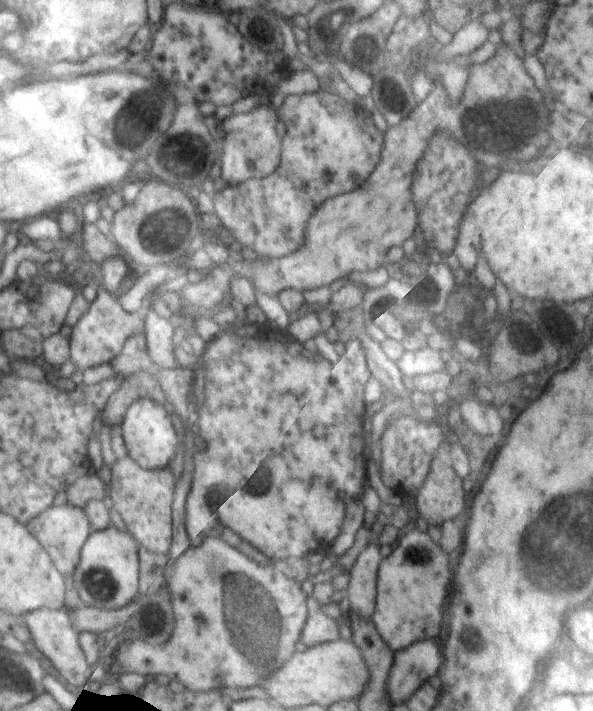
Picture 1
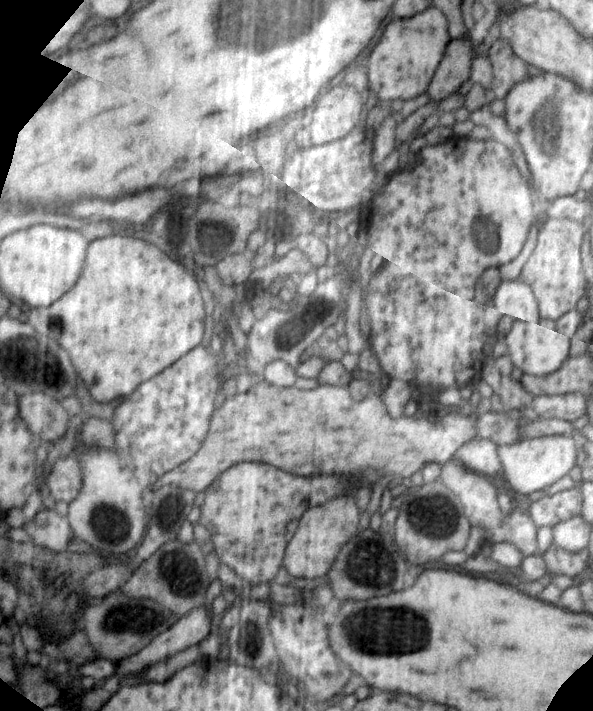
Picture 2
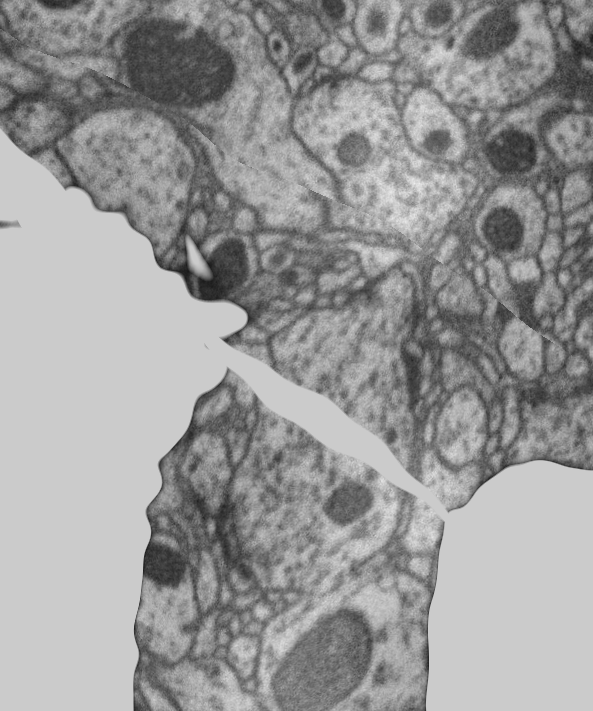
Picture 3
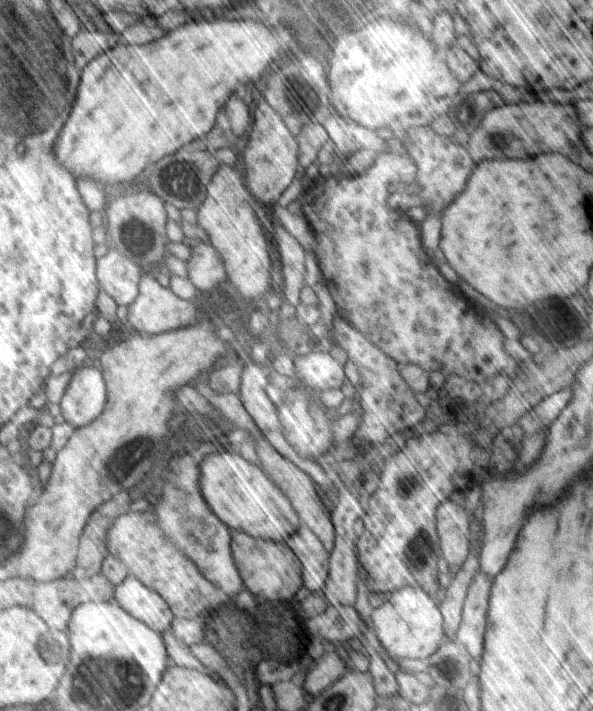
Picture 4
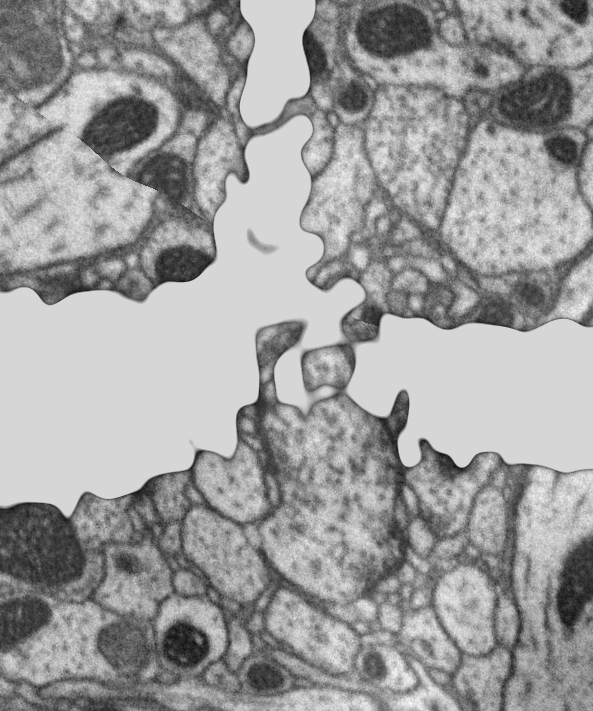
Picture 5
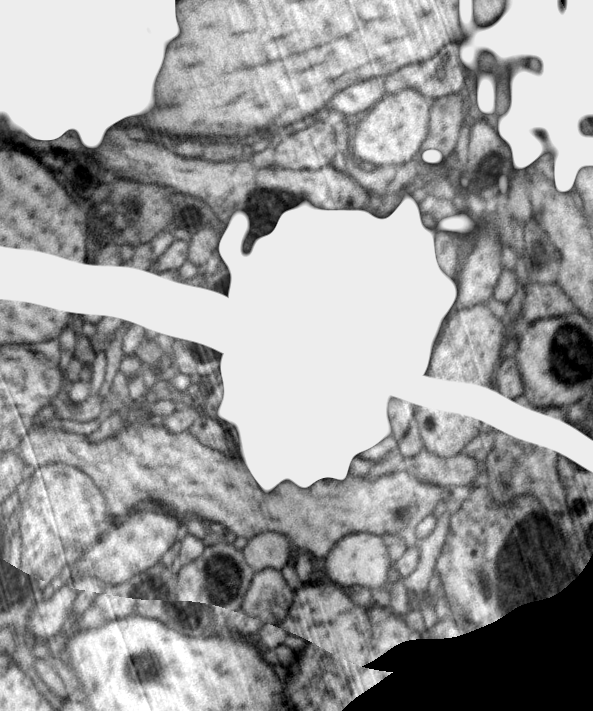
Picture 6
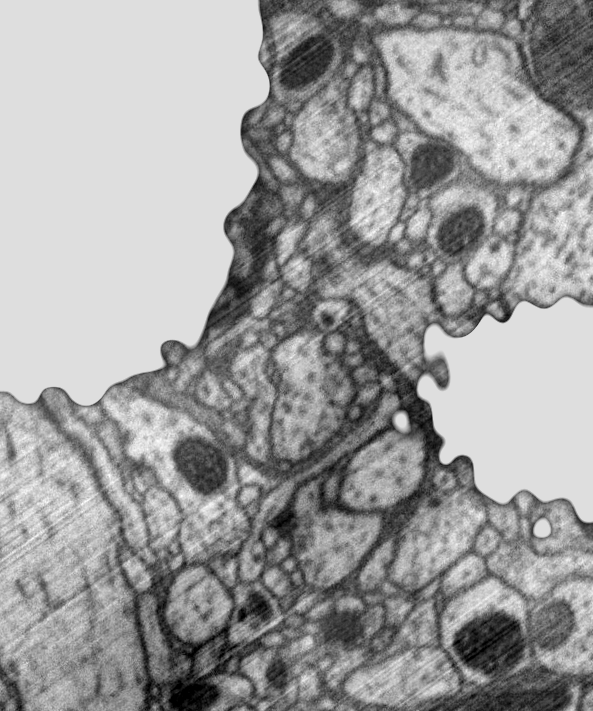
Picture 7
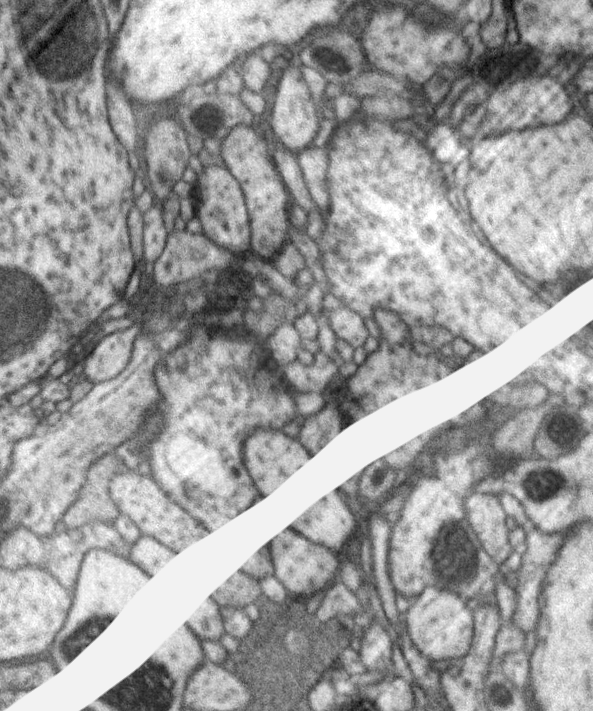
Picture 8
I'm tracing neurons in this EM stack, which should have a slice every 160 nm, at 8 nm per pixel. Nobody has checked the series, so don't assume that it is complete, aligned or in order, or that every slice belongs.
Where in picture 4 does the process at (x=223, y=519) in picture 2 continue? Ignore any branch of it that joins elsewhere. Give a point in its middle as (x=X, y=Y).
(x=271, y=158)

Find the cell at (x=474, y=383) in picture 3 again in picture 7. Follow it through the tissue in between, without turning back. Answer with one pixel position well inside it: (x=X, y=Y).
(x=502, y=517)

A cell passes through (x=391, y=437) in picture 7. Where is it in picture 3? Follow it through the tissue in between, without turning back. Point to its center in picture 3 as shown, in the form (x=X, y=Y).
(x=460, y=430)

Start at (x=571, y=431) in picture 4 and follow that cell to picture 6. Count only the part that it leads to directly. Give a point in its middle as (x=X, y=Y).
(x=359, y=96)

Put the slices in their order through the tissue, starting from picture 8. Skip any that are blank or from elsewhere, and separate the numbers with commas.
8, 4, 7, 6, 5, 2, 1, 3

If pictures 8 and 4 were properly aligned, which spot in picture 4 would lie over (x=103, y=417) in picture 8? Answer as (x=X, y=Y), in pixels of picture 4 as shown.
(x=82, y=467)

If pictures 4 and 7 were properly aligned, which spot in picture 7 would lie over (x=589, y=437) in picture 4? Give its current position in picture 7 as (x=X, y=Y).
(x=19, y=425)

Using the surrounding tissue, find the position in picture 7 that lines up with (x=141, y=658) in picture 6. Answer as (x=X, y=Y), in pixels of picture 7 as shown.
(x=452, y=108)

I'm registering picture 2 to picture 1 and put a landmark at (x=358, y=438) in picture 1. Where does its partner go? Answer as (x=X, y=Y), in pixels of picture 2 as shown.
(x=374, y=213)

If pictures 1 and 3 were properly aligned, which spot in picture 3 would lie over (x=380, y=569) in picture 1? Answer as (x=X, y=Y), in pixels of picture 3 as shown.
(x=198, y=587)

